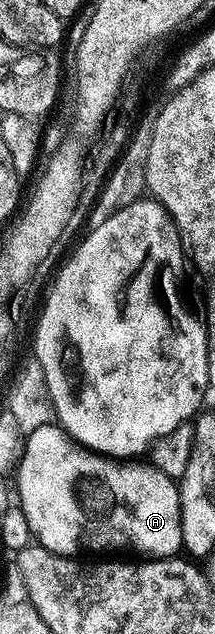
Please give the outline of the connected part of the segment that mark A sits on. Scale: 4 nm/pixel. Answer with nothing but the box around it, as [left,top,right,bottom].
[17,424,183,558]

